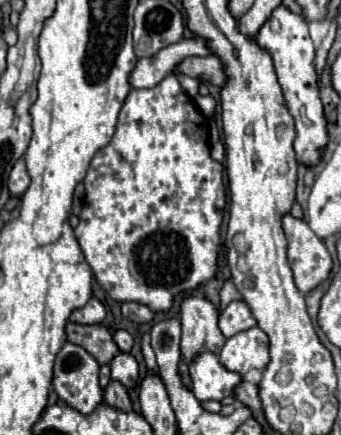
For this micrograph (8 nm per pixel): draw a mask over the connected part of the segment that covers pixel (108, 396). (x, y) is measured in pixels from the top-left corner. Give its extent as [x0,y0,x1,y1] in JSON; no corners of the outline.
[105,381,131,411]

